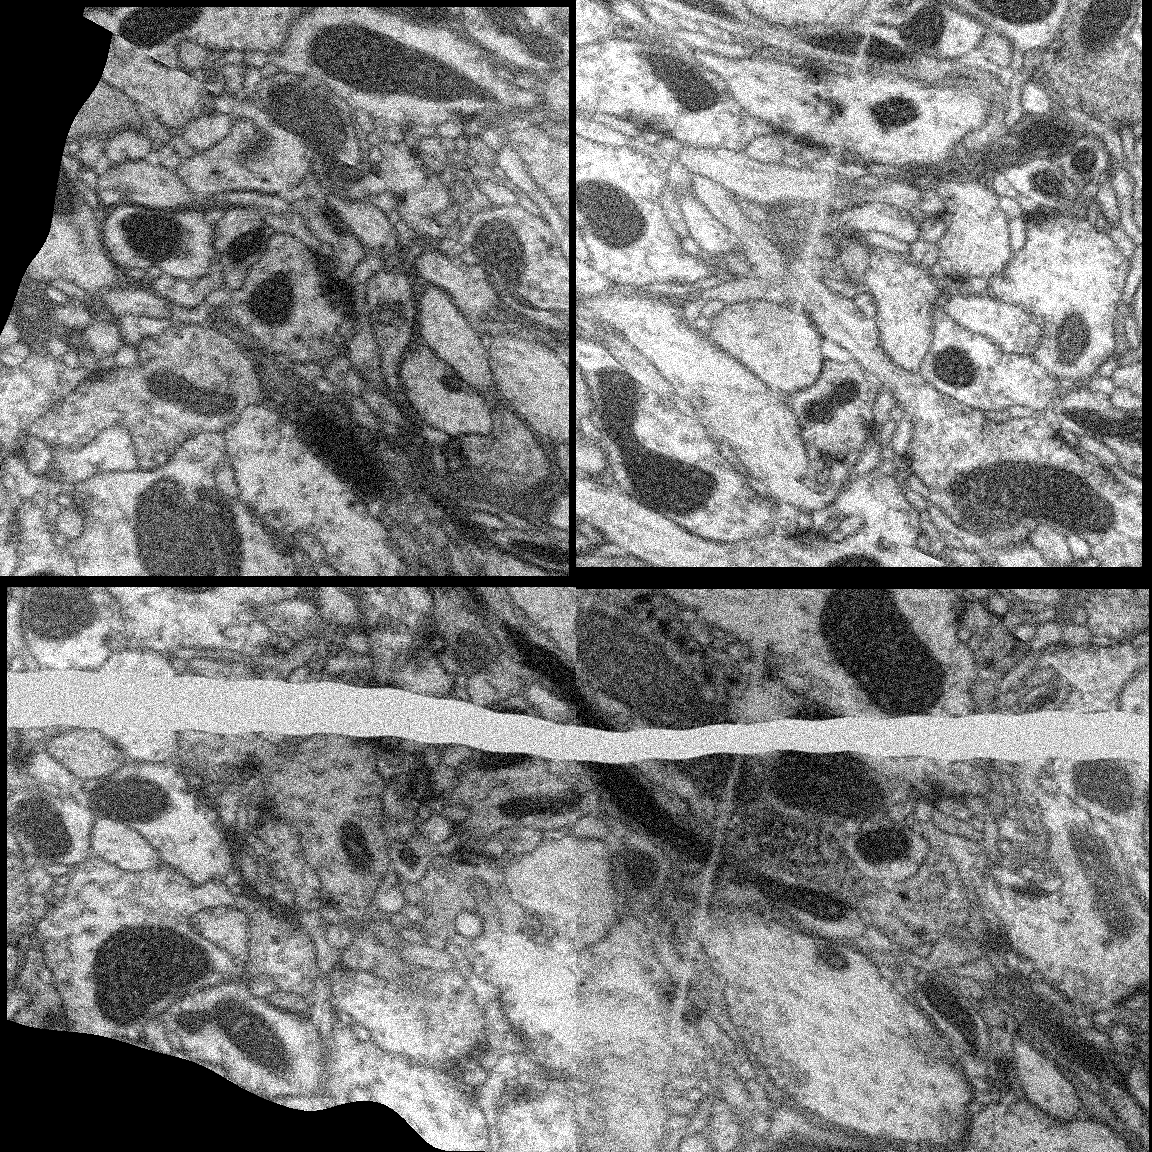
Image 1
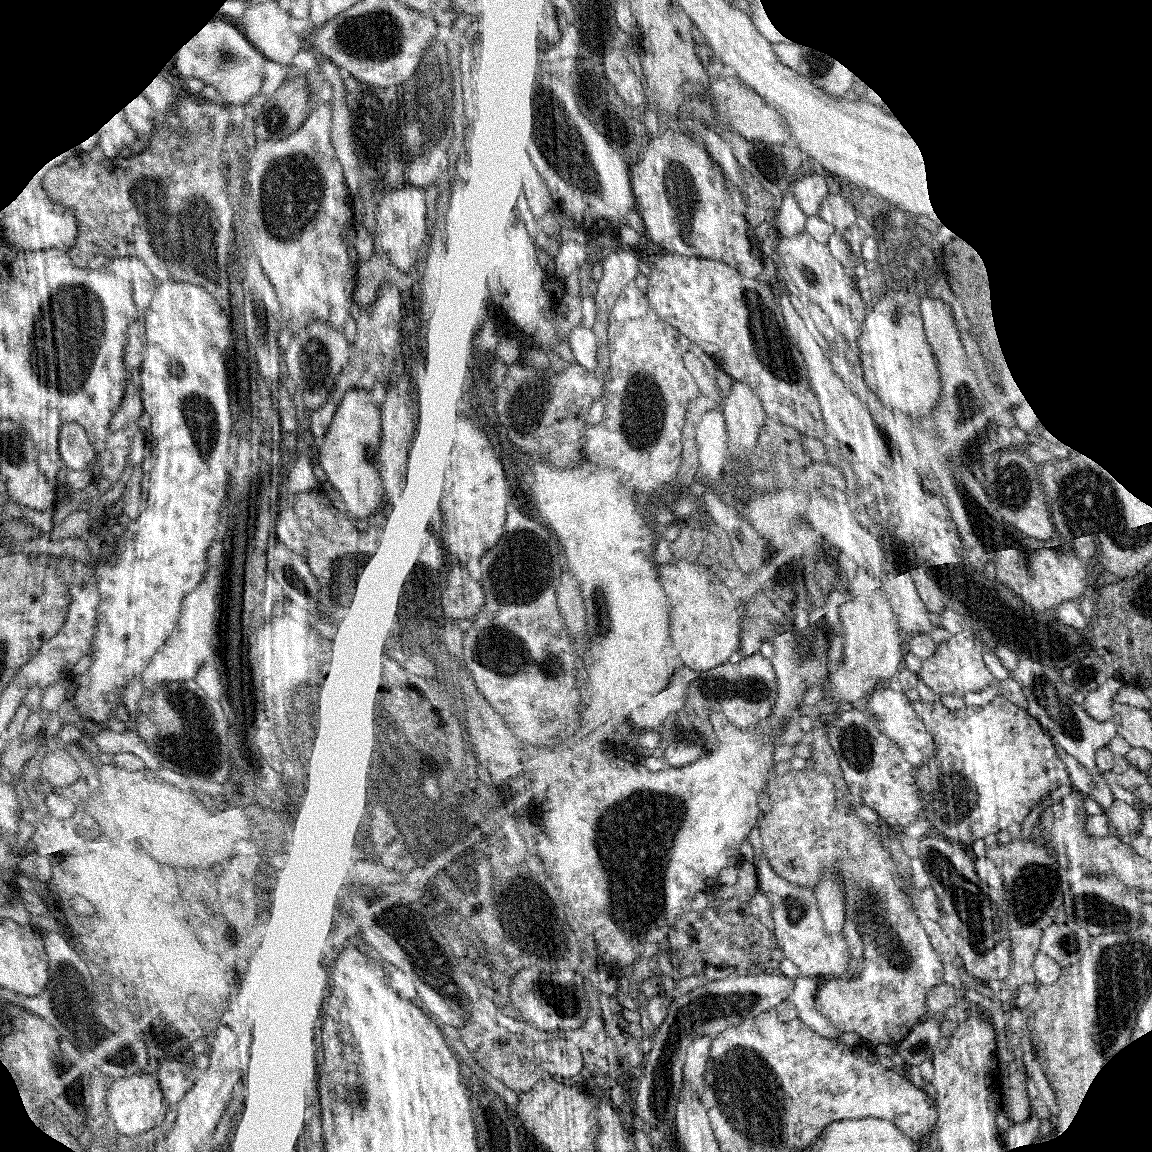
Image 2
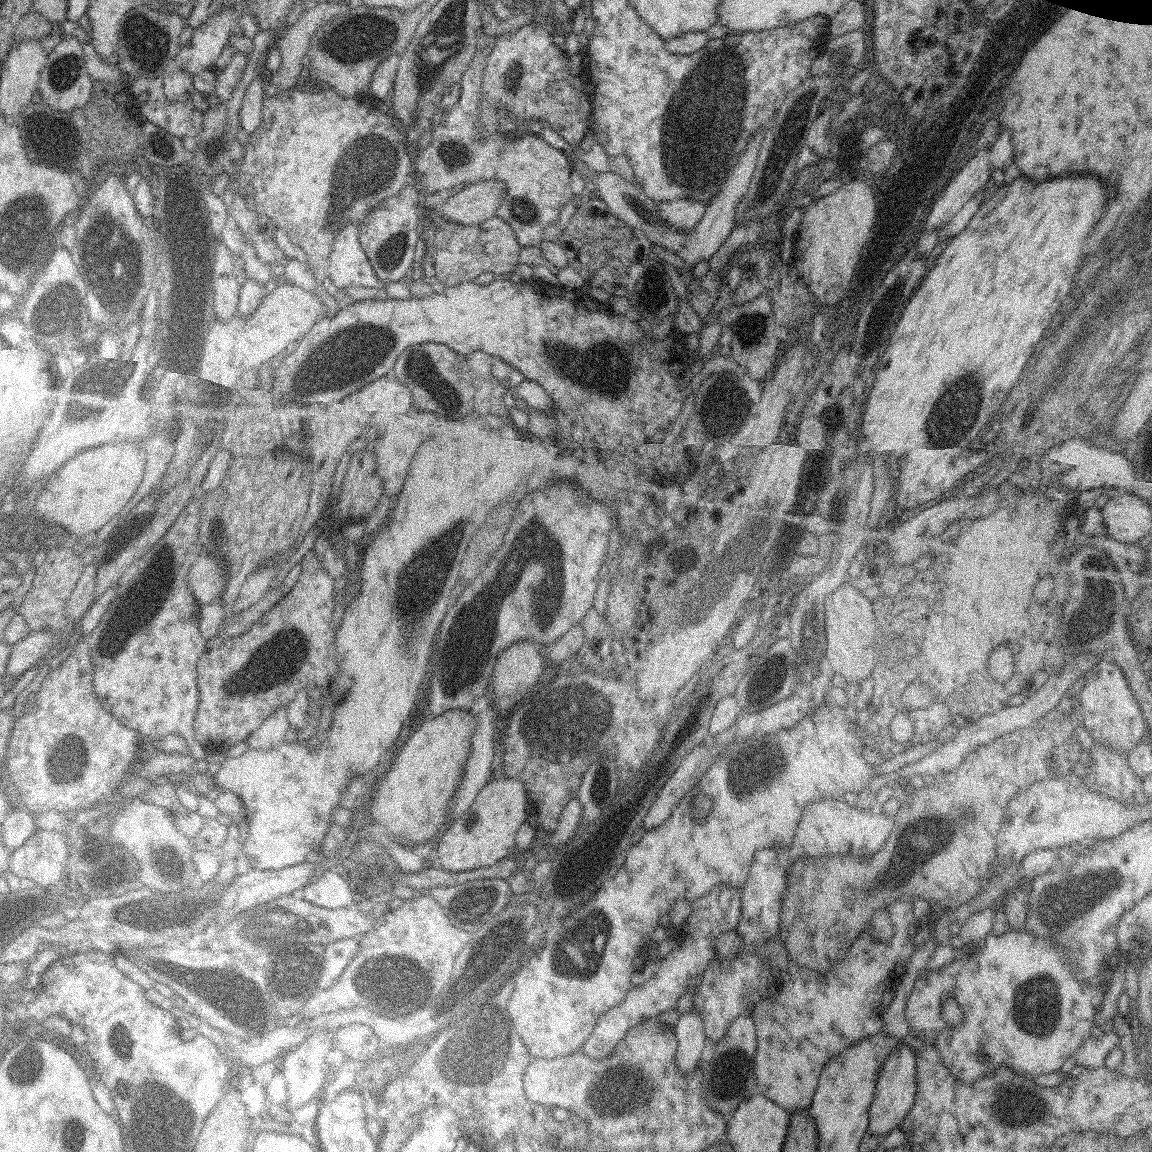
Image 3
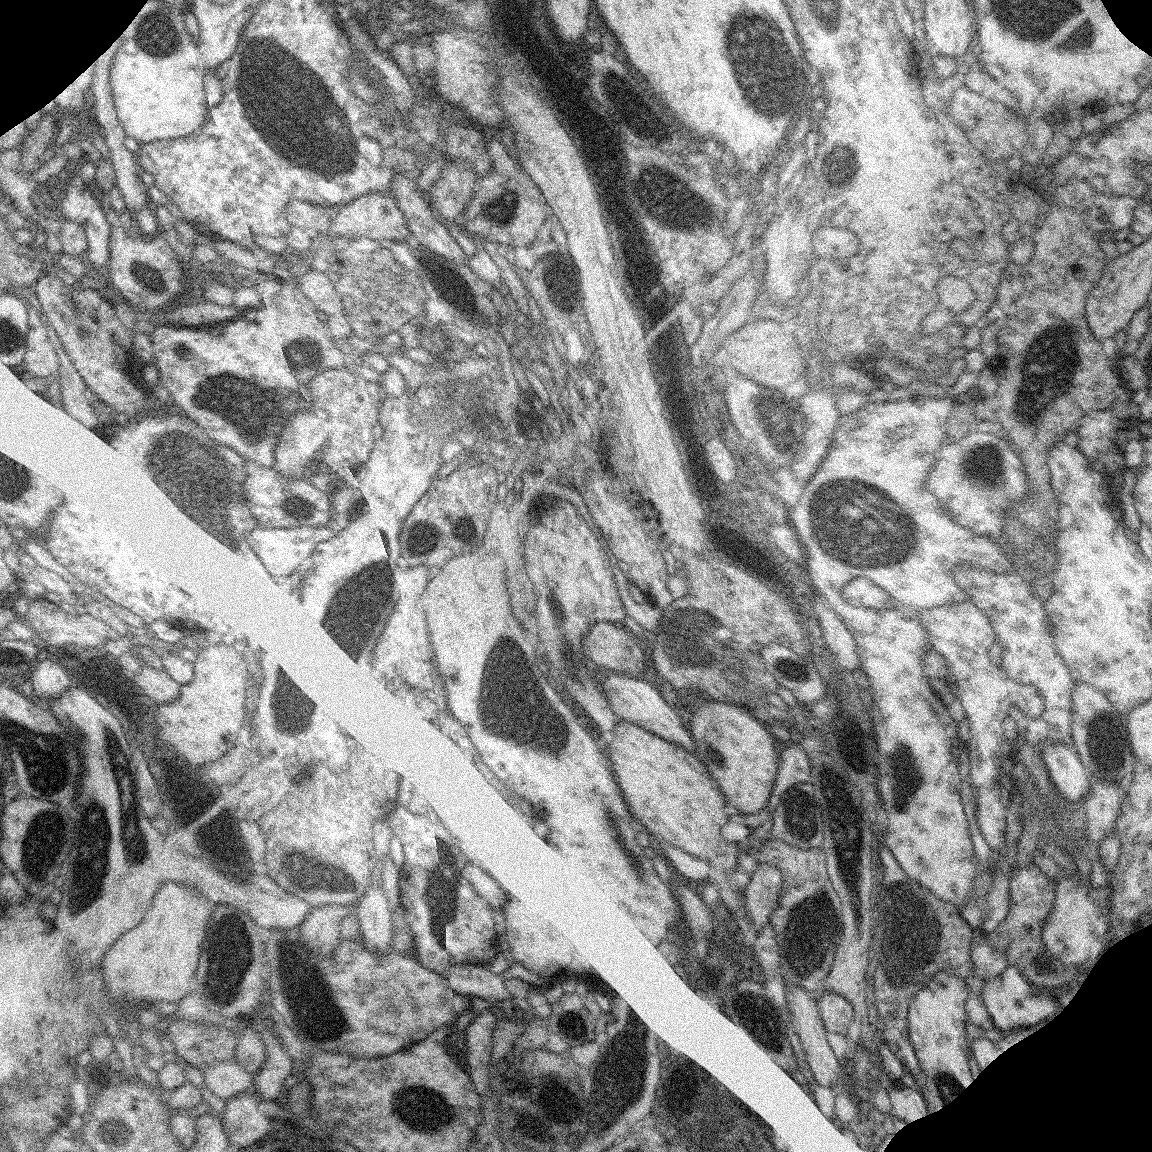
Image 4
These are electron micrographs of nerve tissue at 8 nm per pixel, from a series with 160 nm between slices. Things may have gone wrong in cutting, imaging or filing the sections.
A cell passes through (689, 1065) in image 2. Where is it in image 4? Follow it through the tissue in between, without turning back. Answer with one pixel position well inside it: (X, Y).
(375, 214)

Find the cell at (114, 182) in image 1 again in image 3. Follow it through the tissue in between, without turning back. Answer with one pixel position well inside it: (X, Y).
(304, 1070)

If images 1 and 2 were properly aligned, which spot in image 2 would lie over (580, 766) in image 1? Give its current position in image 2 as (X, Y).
(231, 746)

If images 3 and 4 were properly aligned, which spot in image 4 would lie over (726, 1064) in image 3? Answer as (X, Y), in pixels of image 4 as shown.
(1090, 718)

